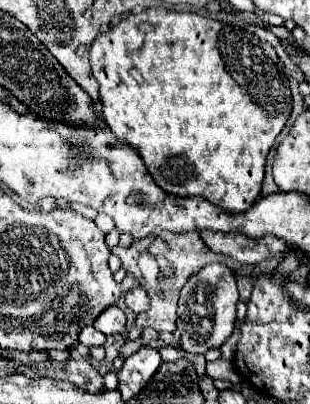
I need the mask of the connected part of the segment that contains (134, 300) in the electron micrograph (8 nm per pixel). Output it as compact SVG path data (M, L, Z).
M141 285L133 287L129 293L125 293L125 305L131 311L135 311L135 313L145 313L149 309L149 295L147 295L147 291Z

